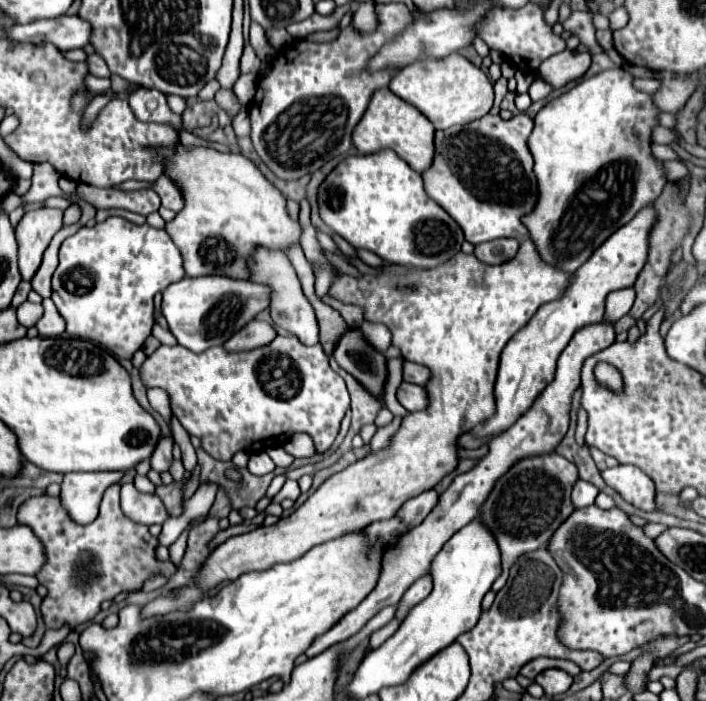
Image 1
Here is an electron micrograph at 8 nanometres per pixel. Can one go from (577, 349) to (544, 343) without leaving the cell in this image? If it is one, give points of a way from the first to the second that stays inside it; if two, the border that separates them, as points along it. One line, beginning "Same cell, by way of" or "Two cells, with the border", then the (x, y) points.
Two cells, with the border (548, 384), (554, 381), (558, 358), (564, 351), (564, 348), (570, 343), (572, 336), (586, 326), (599, 324), (603, 321)

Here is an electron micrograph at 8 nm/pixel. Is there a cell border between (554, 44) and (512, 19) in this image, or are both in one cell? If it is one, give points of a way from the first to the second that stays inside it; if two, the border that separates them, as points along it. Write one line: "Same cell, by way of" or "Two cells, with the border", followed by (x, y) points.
Same cell, by way of (539, 24)

